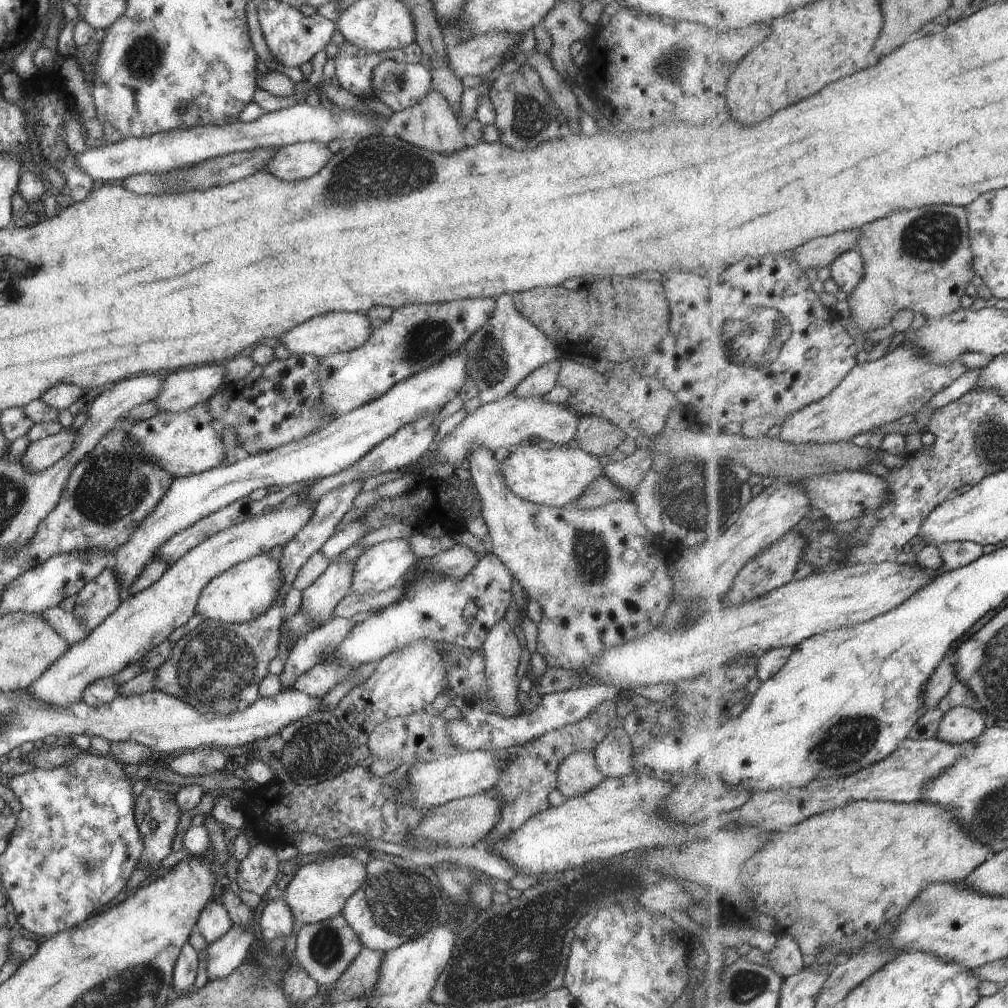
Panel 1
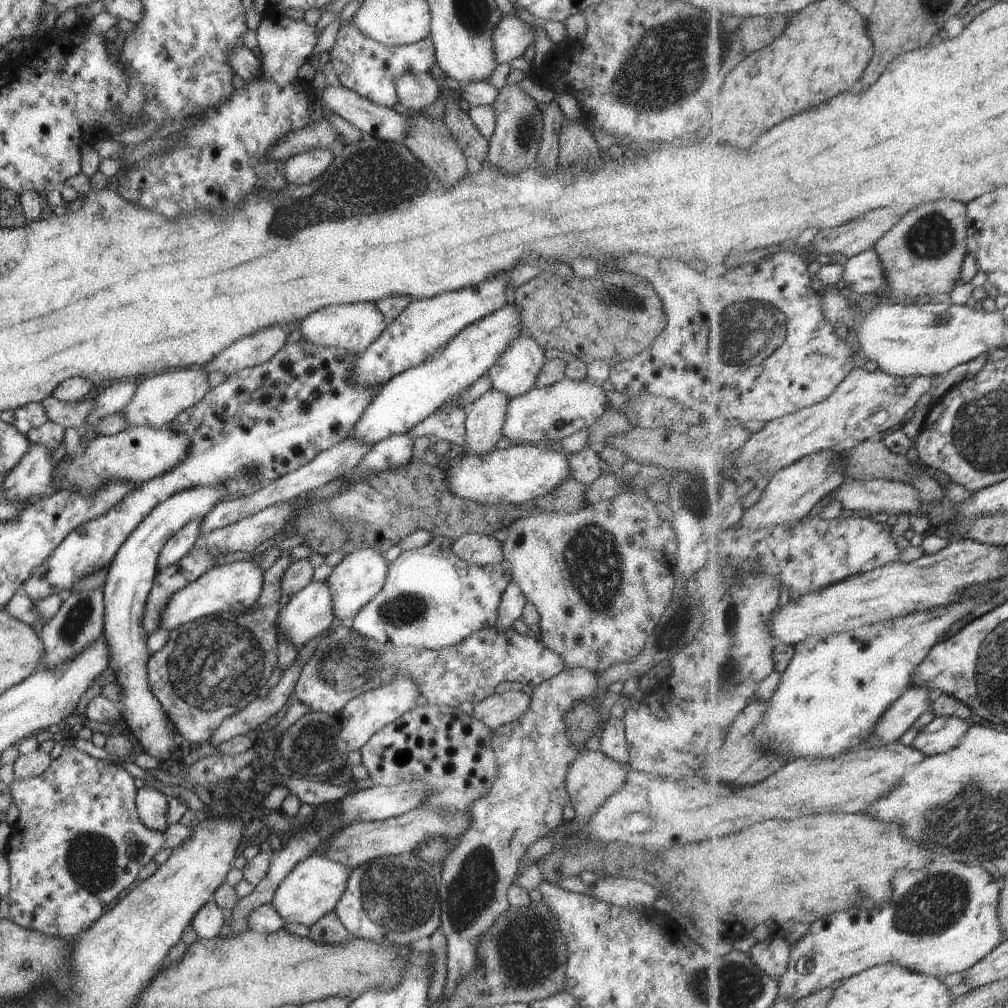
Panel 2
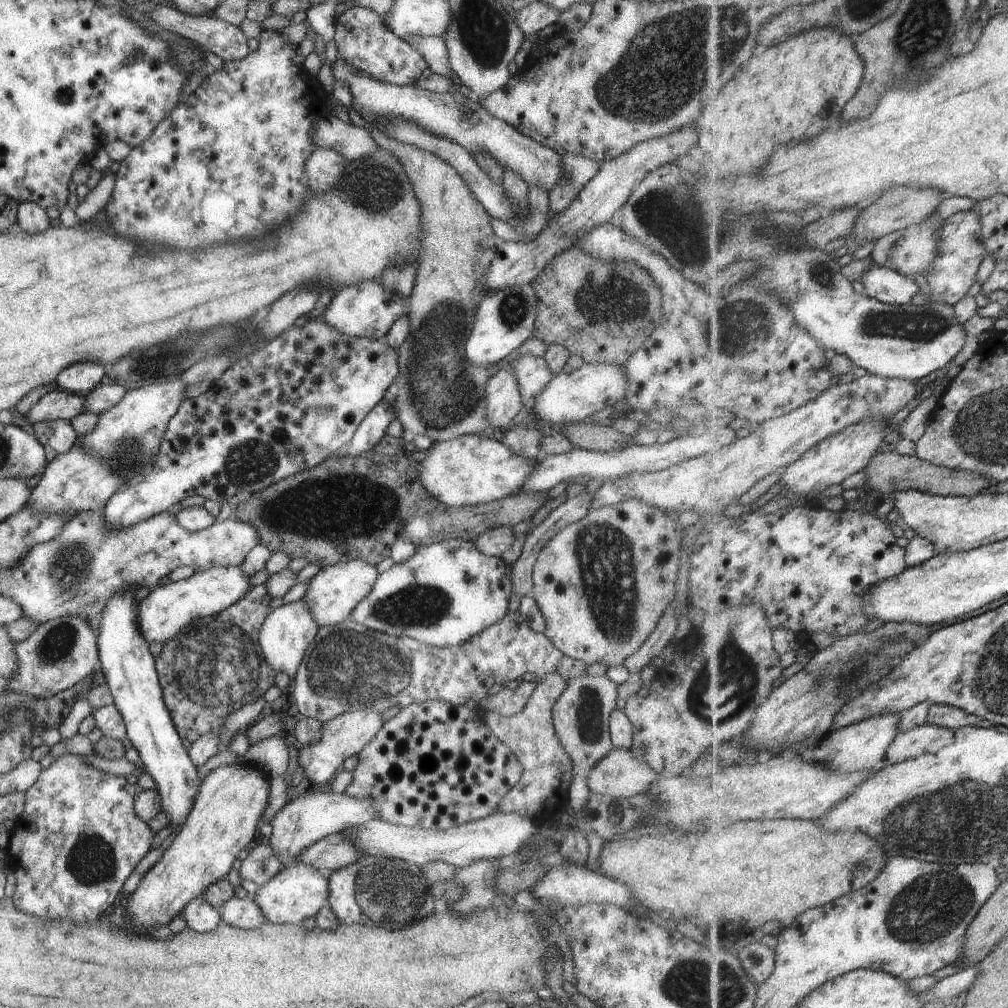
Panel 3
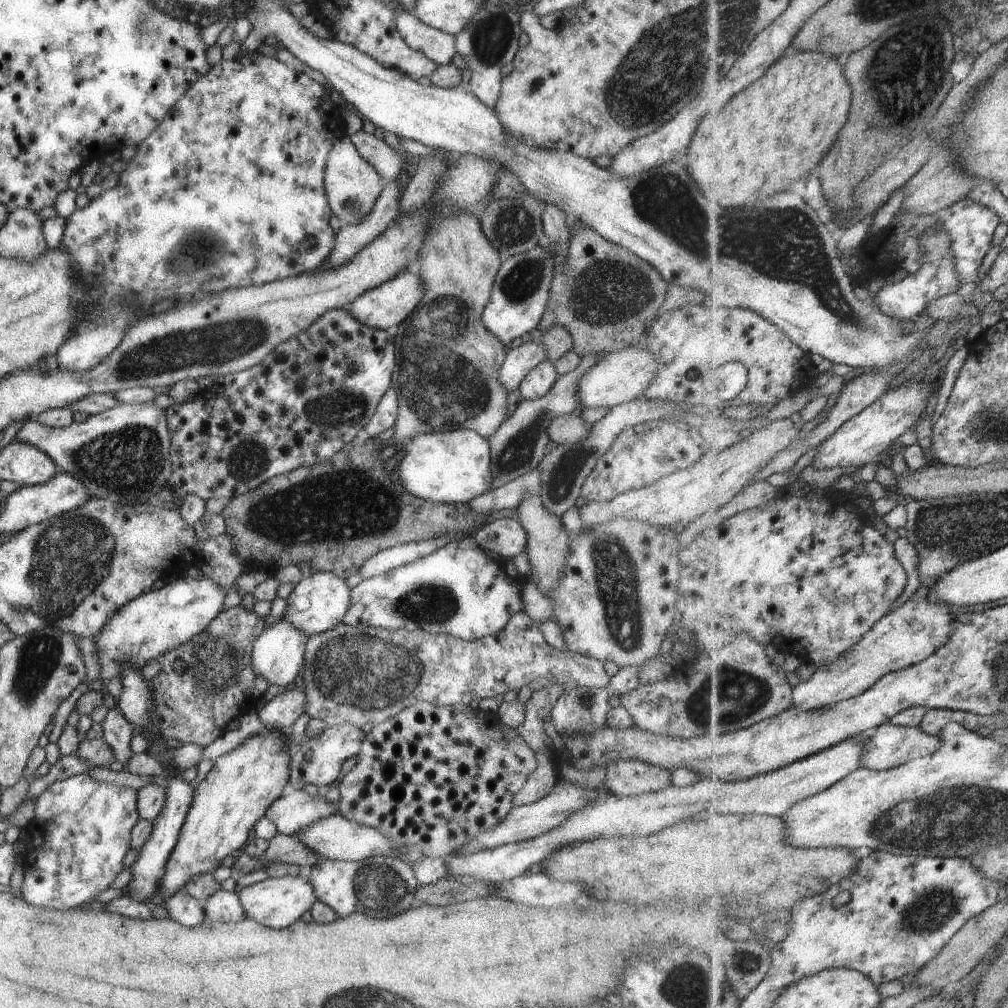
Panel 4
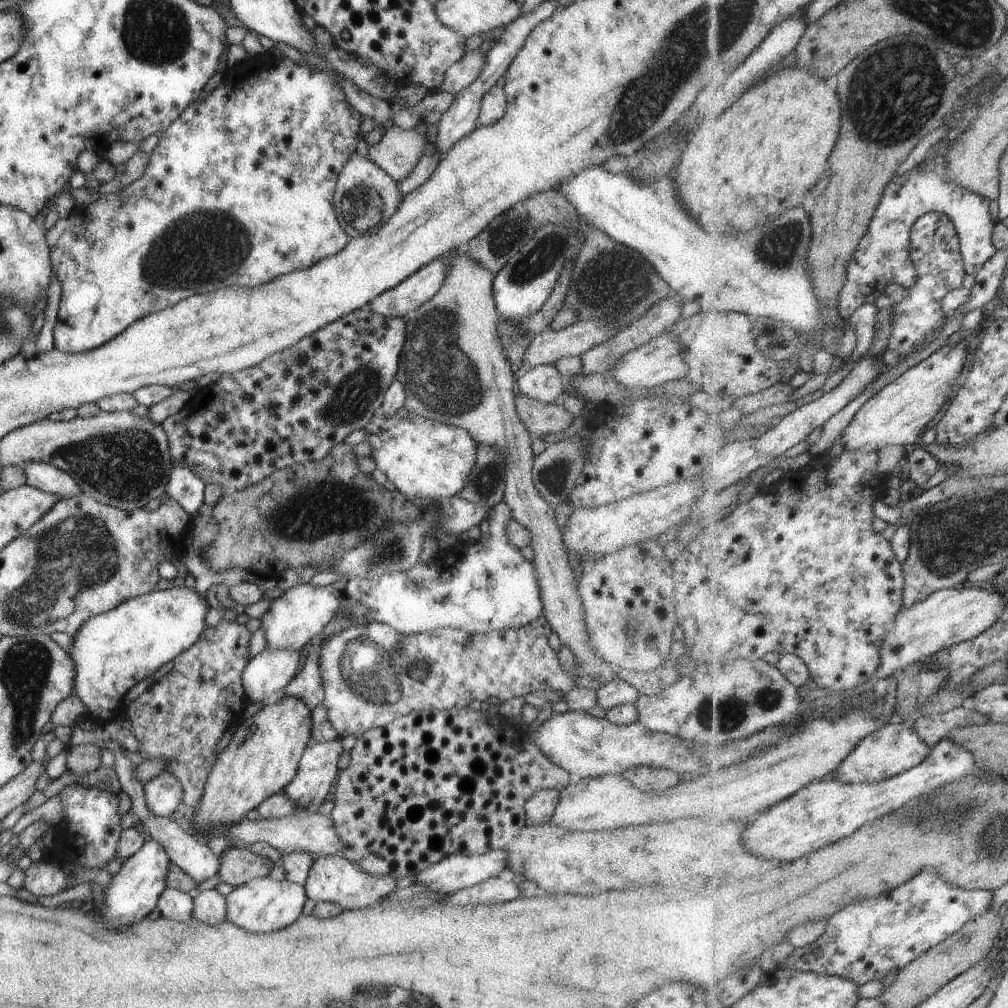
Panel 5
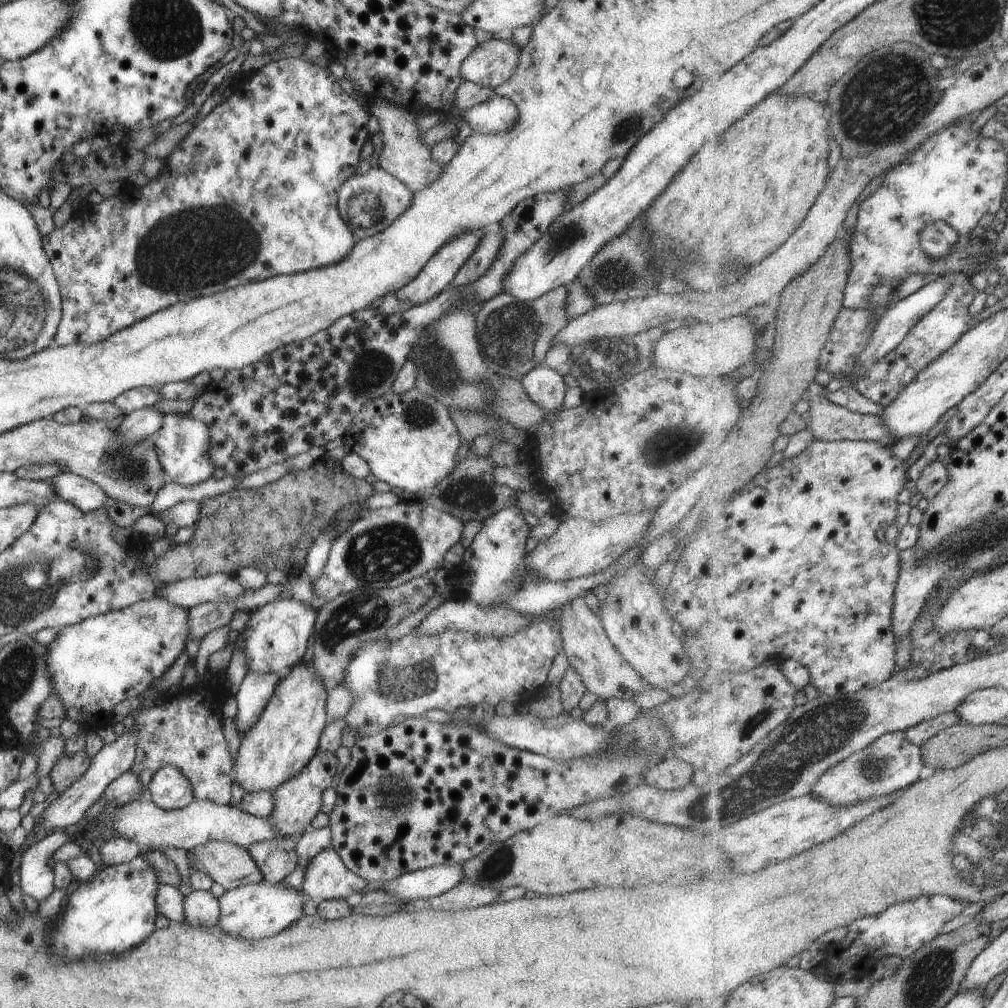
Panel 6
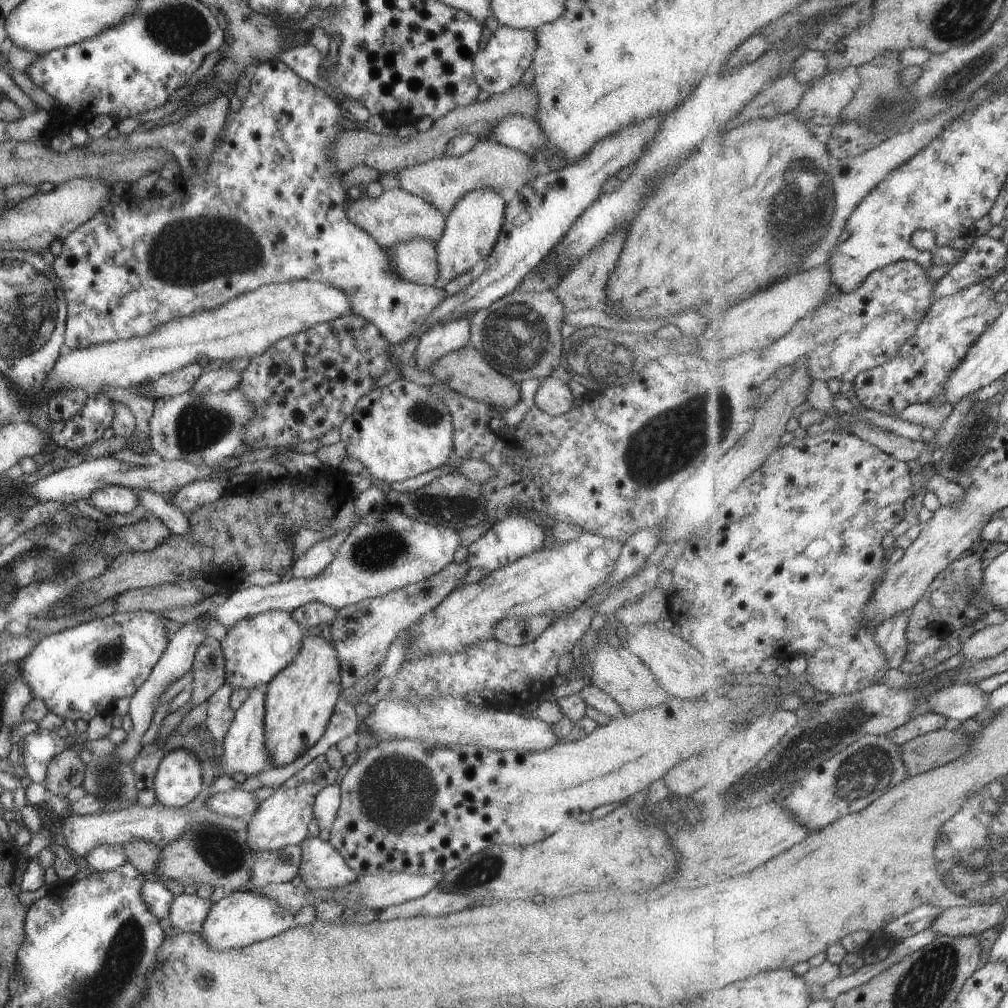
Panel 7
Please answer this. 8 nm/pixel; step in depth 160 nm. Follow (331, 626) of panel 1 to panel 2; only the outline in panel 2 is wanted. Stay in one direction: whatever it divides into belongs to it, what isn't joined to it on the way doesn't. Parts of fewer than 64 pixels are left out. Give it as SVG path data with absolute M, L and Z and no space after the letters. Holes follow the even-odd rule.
M294 660L285 672L281 672L276 686L268 690L265 697L258 696L241 710L223 719L209 735L207 741L211 746L216 747L237 735L253 733L253 730L260 731L267 718L275 714L289 698L300 668Z

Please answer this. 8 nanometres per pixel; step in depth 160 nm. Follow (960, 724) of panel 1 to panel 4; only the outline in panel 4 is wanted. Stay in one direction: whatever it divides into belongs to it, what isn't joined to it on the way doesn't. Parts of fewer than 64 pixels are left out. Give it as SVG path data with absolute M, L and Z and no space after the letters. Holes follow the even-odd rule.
M891 722L875 727L873 733L865 742L861 767L877 772L933 754L942 745L940 736L931 736L919 727L900 727Z

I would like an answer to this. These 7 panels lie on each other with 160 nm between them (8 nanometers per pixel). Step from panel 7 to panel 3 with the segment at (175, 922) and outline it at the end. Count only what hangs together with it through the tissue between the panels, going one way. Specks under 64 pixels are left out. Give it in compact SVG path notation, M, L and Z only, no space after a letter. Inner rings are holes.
M231 895L218 908L221 923L239 927L240 929L254 929L265 922L261 909L251 898L238 898Z

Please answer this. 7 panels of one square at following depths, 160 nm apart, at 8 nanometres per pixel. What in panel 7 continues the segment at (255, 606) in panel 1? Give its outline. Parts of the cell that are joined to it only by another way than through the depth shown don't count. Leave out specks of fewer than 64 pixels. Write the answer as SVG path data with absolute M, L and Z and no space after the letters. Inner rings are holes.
M135 611L93 618L73 628L67 628L43 636L41 640L19 660L18 676L30 688L33 697L45 703L48 712L62 720L91 720L111 707L116 698L129 698L149 676L167 646L165 623L167 620L151 611Z

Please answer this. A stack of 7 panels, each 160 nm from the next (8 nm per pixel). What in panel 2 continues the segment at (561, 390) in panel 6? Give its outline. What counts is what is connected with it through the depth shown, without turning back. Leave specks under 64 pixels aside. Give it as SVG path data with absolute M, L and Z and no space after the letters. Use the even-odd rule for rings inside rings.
M519 334L485 373L491 380L491 389L501 391L508 398L513 398L534 388L539 369L545 361L543 349L531 337Z

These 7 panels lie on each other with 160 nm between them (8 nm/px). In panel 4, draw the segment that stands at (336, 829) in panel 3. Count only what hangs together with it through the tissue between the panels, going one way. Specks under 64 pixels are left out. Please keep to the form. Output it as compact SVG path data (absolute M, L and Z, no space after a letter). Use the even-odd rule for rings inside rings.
M299 789L276 798L265 809L264 816L275 825L277 833L296 836L309 823L333 813L338 814L336 806L325 802L323 796Z

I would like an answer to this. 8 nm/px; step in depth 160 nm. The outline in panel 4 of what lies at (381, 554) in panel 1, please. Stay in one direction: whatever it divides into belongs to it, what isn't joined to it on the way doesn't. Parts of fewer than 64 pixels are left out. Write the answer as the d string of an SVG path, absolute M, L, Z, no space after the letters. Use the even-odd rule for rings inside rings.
M314 572L302 578L285 599L286 605L282 618L300 630L307 638L311 635L333 628L341 619L350 603L350 588L345 581L330 572Z

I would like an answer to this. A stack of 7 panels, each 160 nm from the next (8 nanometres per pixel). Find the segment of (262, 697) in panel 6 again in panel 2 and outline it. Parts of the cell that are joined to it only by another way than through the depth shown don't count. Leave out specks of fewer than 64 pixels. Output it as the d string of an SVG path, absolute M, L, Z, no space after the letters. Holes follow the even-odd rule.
M325 580L310 582L292 594L288 602L280 607L275 622L277 640L285 640L297 650L315 636L320 635L325 628L329 628L333 617L331 595Z

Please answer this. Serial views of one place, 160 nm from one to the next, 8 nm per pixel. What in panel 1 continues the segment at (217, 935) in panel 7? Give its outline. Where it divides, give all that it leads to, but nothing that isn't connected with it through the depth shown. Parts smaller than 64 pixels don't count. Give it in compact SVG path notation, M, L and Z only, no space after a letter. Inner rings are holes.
M348 855L323 857L315 862L301 865L280 894L290 908L293 932L307 923L316 923L340 912L347 897L363 882L364 866Z

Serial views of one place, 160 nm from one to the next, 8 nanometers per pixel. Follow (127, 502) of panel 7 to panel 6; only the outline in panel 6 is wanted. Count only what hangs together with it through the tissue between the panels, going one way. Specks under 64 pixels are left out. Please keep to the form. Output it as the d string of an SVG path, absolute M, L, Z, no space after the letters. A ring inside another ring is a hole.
M69 471L57 473L49 482L57 498L70 502L81 512L88 513L110 505L100 486Z

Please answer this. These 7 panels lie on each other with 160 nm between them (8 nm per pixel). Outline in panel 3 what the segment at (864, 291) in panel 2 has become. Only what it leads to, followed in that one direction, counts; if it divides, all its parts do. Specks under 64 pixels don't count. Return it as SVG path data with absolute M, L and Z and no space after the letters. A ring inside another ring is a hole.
M873 263L861 282L864 284L865 294L891 306L908 305L921 290L917 282L894 270L890 263L884 266Z

